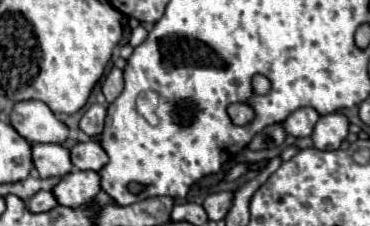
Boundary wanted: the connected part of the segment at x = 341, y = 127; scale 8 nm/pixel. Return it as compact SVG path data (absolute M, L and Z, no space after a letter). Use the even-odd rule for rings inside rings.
M328 113L322 115L314 127L314 147L320 151L330 151L330 149L338 149L340 143L346 139L348 135L348 119L342 113Z

